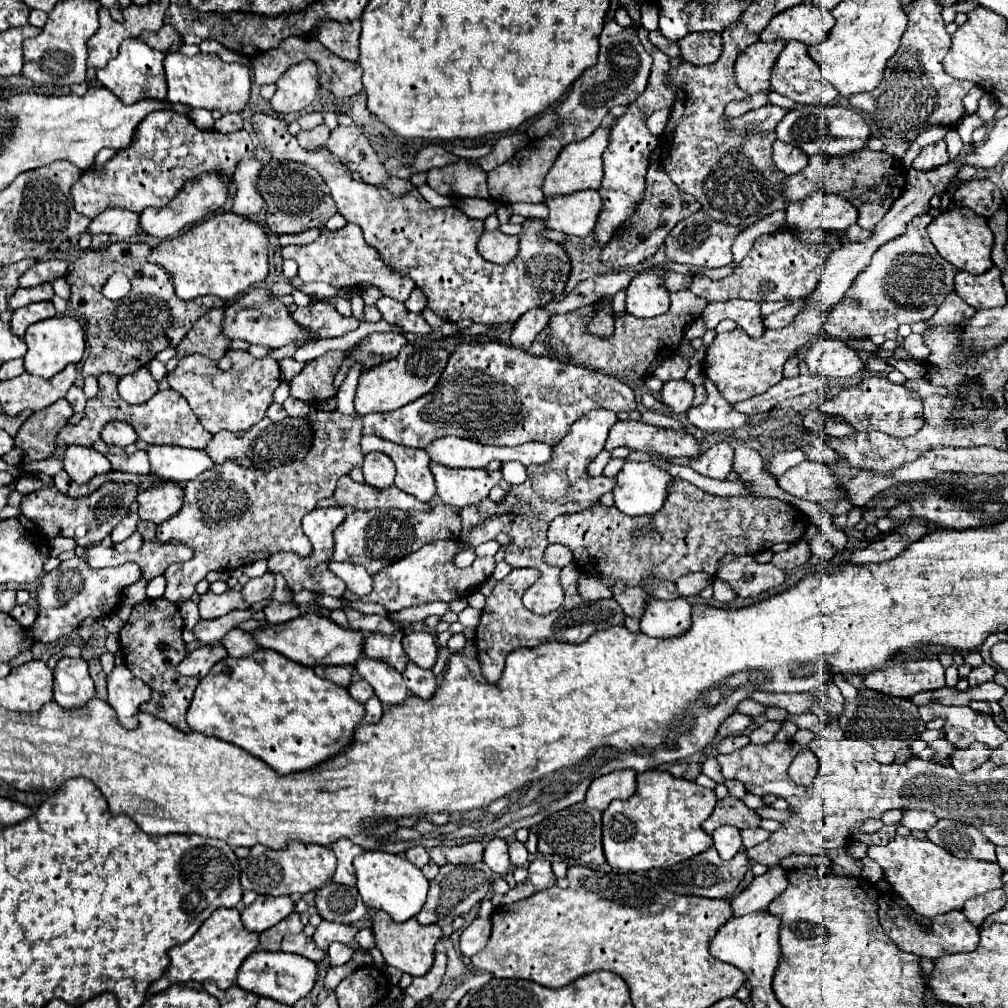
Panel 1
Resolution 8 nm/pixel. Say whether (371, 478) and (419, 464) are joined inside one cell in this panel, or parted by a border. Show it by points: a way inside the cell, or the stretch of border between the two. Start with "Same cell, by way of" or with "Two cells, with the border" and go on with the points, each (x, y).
Two cells, with the border (365, 455), (369, 452), (381, 451), (391, 458), (396, 466), (394, 485)

